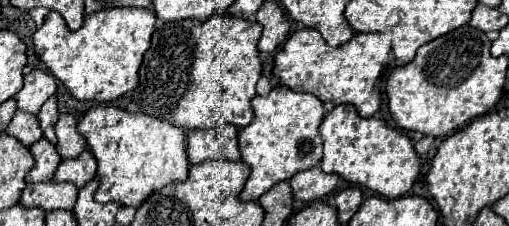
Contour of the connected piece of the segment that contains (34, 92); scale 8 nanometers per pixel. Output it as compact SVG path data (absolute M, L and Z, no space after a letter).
M36 69L36 71L30 71L26 77L24 77L24 87L20 89L20 93L16 95L16 101L18 101L18 107L22 111L28 111L28 113L38 113L40 105L50 97L54 95L56 91L56 81L52 75L48 75L46 71L42 69Z

